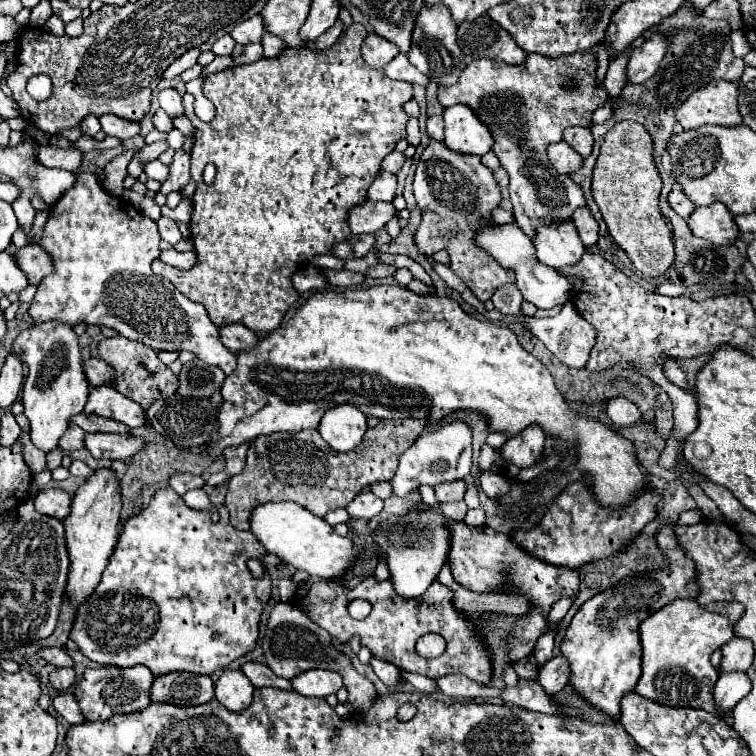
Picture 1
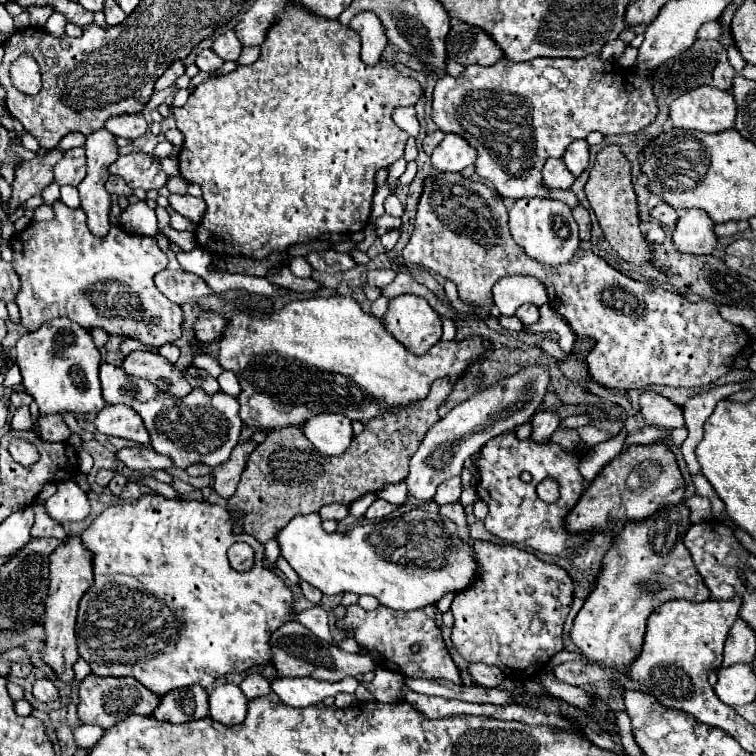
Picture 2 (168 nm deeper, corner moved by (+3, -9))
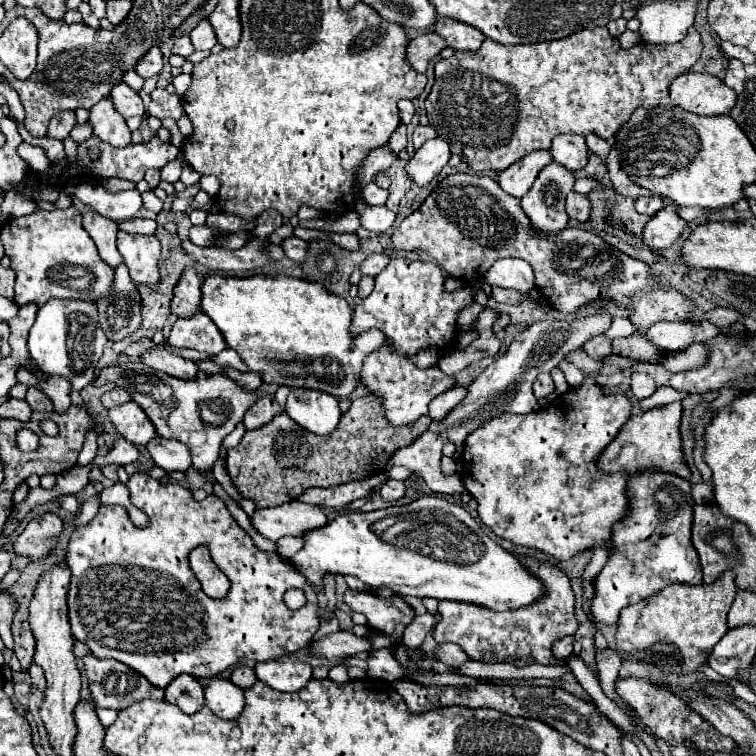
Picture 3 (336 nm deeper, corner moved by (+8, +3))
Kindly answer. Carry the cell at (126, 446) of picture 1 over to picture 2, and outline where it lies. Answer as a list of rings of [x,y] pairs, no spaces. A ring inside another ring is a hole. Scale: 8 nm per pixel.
[[[123,448],[117,452],[117,460],[121,460],[123,464],[127,464],[131,470],[167,470],[173,466],[173,460],[169,460],[169,456],[161,456],[159,452],[155,452],[153,448]]]

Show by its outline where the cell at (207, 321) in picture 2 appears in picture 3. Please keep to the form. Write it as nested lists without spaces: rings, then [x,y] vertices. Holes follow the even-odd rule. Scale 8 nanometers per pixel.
[[[186,268],[180,282],[174,288],[172,298],[172,314],[178,318],[190,318],[196,312],[200,312],[200,300],[202,300],[202,280],[196,276],[192,268]]]

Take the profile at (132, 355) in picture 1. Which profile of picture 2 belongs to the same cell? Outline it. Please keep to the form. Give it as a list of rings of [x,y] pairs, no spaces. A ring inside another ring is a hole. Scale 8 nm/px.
[[[133,352],[131,356],[125,358],[121,368],[127,374],[149,380],[163,392],[169,392],[177,398],[187,396],[193,390],[185,380],[185,374],[175,364],[153,352]]]

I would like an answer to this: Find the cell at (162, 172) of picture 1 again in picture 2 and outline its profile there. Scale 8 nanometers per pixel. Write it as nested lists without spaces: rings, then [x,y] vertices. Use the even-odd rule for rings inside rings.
[[[133,152],[127,156],[119,156],[109,166],[109,174],[123,178],[131,188],[143,190],[159,190],[169,180],[169,176],[159,166],[159,158],[151,152]]]

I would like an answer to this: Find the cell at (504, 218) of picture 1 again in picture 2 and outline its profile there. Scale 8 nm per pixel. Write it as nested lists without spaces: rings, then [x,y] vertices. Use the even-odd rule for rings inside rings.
[[[515,200],[513,208],[509,210],[509,228],[515,242],[541,264],[569,262],[581,244],[571,208],[567,204],[561,204],[561,200]]]

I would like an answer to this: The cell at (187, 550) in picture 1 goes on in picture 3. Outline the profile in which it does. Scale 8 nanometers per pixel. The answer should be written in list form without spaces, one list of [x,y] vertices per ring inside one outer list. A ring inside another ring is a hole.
[[[134,474],[126,486],[130,490],[130,502],[148,514],[148,526],[136,528],[124,506],[102,504],[90,524],[72,532],[66,554],[72,570],[68,590],[72,634],[78,642],[84,642],[96,658],[118,660],[140,672],[150,684],[166,688],[178,674],[212,678],[244,658],[256,662],[278,660],[310,644],[320,624],[314,588],[292,564],[284,564],[278,554],[260,552],[252,538],[232,518],[222,498],[210,494],[202,502],[196,502],[188,488],[180,484],[162,484],[148,474]],[[200,544],[210,548],[216,566],[228,574],[230,590],[222,600],[206,596],[190,570],[188,554]],[[290,588],[300,588],[308,598],[306,606],[300,610],[290,610],[284,604],[282,596]]]

